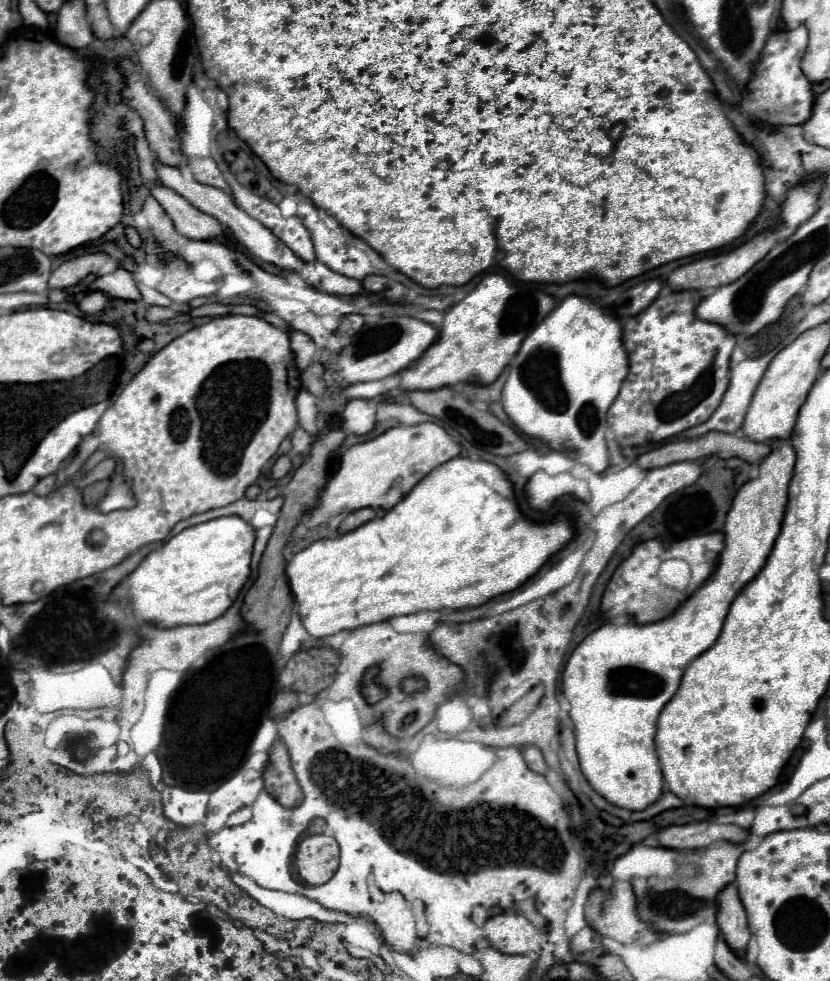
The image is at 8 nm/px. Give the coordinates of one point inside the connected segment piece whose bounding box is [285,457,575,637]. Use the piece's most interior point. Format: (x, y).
(458, 539)

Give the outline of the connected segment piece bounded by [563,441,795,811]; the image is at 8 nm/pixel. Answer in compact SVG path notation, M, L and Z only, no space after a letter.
M775 441L773 451L759 465L759 477L745 483L733 499L731 511L727 513L725 521L725 549L719 555L713 577L703 587L699 587L669 619L649 625L605 623L589 633L571 653L563 671L563 695L571 703L569 717L575 725L579 765L589 785L609 803L629 811L643 811L663 795L665 783L653 743L657 717L665 703L675 695L685 667L717 641L731 601L765 565L765 559L771 553L781 529L793 467L793 447L789 447L785 441Z

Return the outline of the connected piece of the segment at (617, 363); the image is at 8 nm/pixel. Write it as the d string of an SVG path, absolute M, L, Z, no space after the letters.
M577 295L561 299L557 307L527 335L509 367L511 371L503 387L501 405L515 427L529 437L545 441L551 451L563 451L575 463L587 465L593 473L603 473L611 465L605 439L607 409L617 397L629 371L627 351L621 341L621 323L611 317L611 311Z

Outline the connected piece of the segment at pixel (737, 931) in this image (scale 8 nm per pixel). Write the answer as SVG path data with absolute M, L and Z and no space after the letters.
M733 885L725 887L719 897L719 913L717 913L717 927L723 937L723 941L739 955L743 957L747 953L747 943L751 939L751 931L747 927L747 915L739 901L737 889Z

